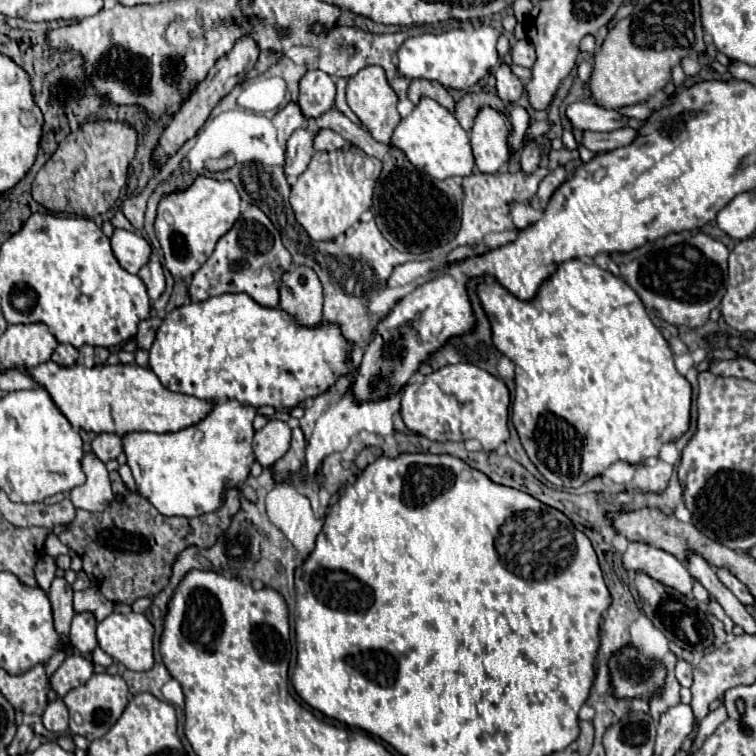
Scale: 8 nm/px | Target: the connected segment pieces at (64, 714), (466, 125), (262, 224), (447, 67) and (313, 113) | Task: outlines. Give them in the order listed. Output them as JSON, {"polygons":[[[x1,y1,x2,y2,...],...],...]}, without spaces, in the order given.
{"polygons":[[[60,698,50,702,42,714,42,720,44,720,46,730,56,732,56,734,64,734,68,730,68,710,66,710,64,702]],[[478,92,478,94,466,94,458,104,456,104,456,120,460,122,460,126,470,132,472,124,480,112,482,106,490,106,498,112,506,112,506,104,496,96,496,94,486,94,486,92]],[[248,206,228,234,224,234,212,256,200,266,190,282,192,302,202,302,212,296,240,294,246,292,254,302,264,308,280,306,282,274,292,268,292,256,280,240,280,232,274,228,270,218,256,206]],[[480,26,478,30,448,30,444,34,422,34,408,38,398,48,398,76,436,80,444,88,468,90,480,78,484,78,492,66,498,64,496,52,498,32,492,26]],[[310,70,300,80,300,108,308,120,320,118,324,112,332,110,336,96,336,86,332,78,320,70]]]}

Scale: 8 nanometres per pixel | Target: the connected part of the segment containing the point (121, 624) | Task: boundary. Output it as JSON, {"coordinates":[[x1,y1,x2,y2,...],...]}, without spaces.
{"coordinates":[[112,612,98,624,96,638,98,646,128,670,150,670,154,664,154,626,144,614]]}

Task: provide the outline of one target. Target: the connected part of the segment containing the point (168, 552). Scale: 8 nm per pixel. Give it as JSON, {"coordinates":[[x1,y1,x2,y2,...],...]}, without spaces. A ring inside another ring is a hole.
{"coordinates":[[110,472,110,480,112,490,126,496,124,504,114,500,100,514,76,510,74,522,60,534,60,540,62,544,74,548,86,566,92,564,92,574,98,580,100,592,114,604,134,604,136,598,154,598,160,594,168,586,176,558,190,546,212,548,228,530,232,516,240,510,240,492,236,488,228,488,220,510,198,518,168,518,140,494,130,494,118,472]]}

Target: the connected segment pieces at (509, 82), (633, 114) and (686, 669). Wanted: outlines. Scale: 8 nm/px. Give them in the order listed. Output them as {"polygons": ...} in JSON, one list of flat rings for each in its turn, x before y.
{"polygons":[[[502,64,496,70,496,92,498,96,506,102,506,104,514,104,522,92,524,92,524,84,512,74,512,70,508,68,508,64]],[[626,106,626,108,621,108,619,110,620,114,628,116,628,118,638,118,638,120,644,120,650,116,650,108,648,106]],[[678,662,676,664,676,680,684,688,690,688,692,686,692,668,690,668,688,662]]]}

